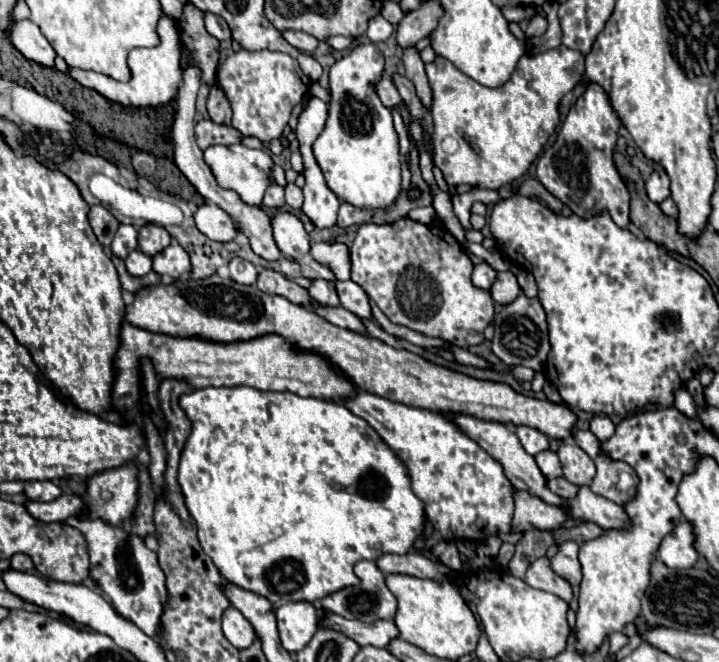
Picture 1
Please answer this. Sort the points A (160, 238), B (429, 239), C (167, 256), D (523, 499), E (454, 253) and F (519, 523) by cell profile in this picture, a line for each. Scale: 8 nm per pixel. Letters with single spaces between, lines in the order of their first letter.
A
B E
C
D F

